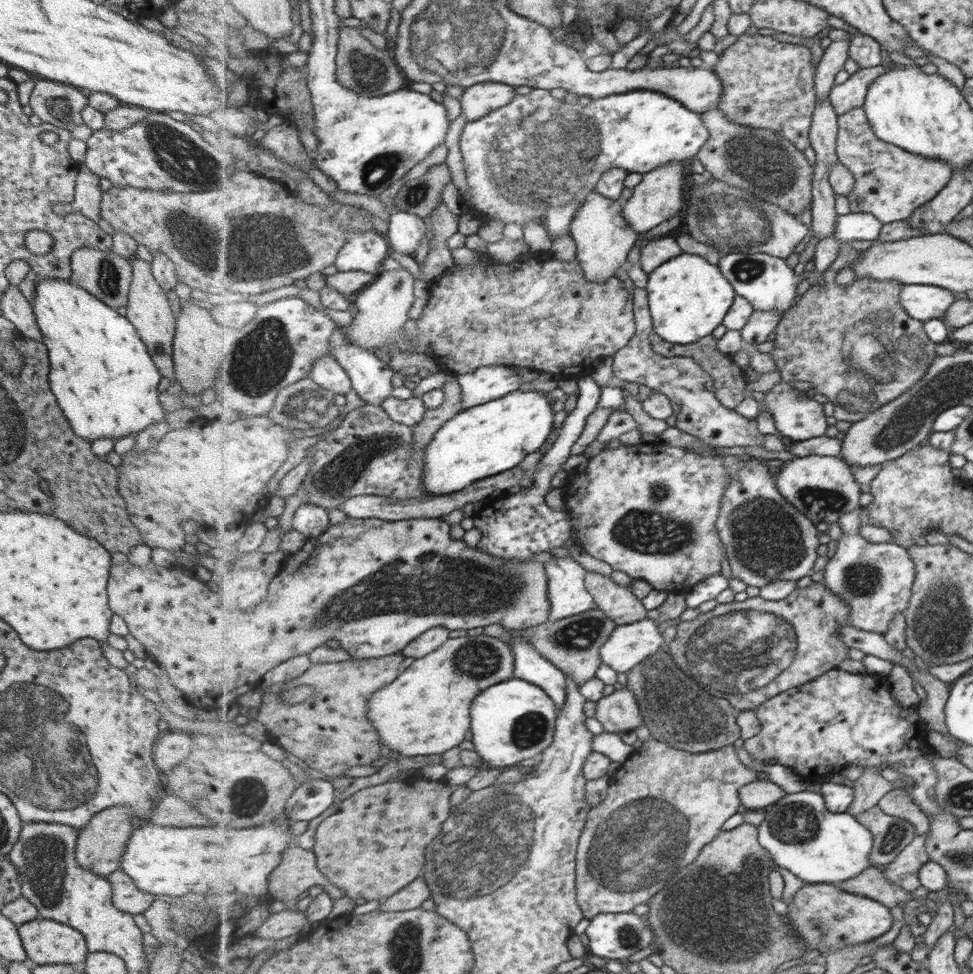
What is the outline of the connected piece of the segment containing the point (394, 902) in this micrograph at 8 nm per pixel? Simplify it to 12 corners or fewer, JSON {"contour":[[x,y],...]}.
{"contour":[[425,876],[383,900],[379,912],[403,912],[433,898]]}

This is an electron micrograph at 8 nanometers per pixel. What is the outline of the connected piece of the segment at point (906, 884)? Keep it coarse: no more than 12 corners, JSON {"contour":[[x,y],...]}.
{"contour":[[915,835],[881,868],[889,886],[909,892],[920,886],[918,869],[929,861],[926,835]]}

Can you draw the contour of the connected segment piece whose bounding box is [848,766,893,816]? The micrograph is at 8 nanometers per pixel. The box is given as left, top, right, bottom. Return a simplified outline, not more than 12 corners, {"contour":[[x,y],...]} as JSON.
{"contour":[[878,766],[864,767],[854,781],[856,816],[877,806],[893,785]]}

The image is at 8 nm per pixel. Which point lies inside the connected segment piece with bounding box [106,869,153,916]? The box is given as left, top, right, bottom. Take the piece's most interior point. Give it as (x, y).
(126, 898)

